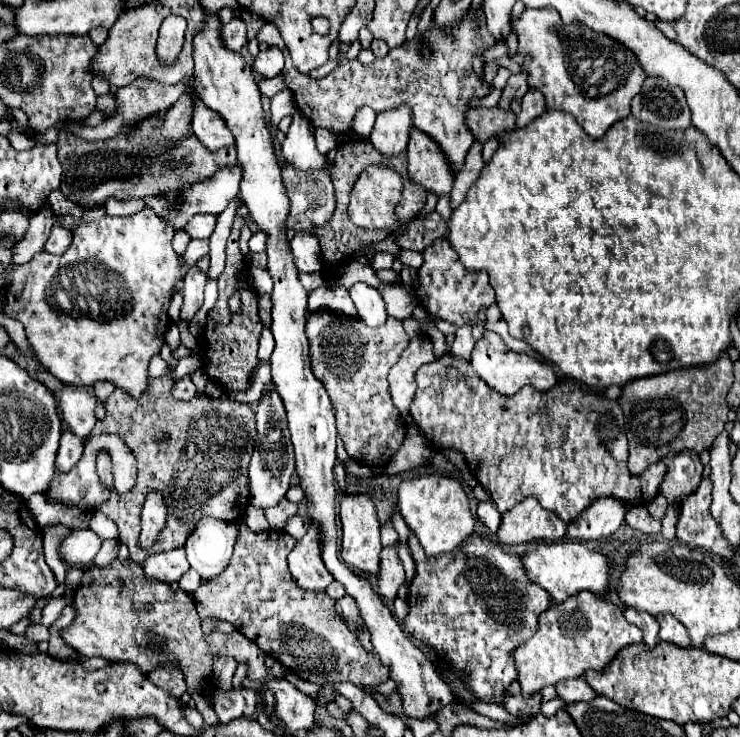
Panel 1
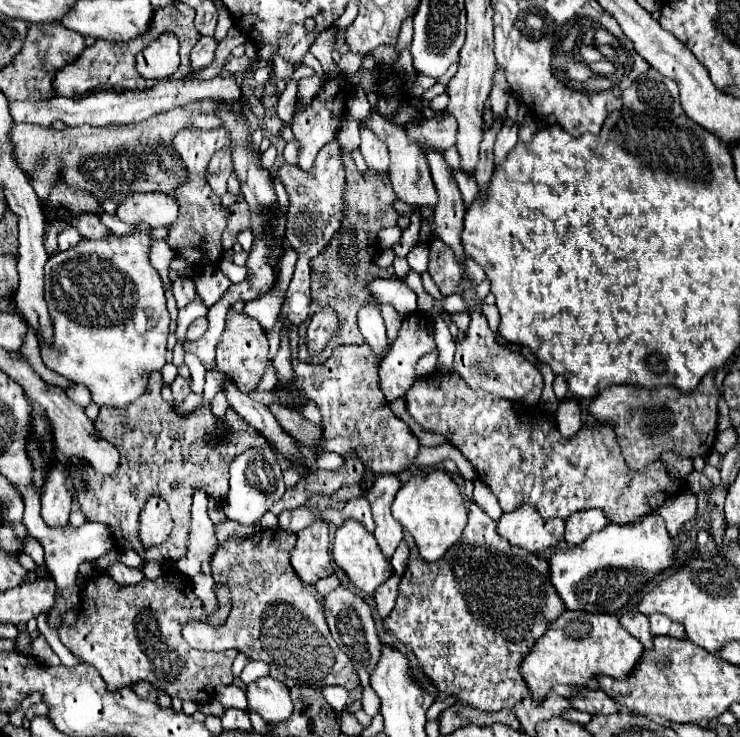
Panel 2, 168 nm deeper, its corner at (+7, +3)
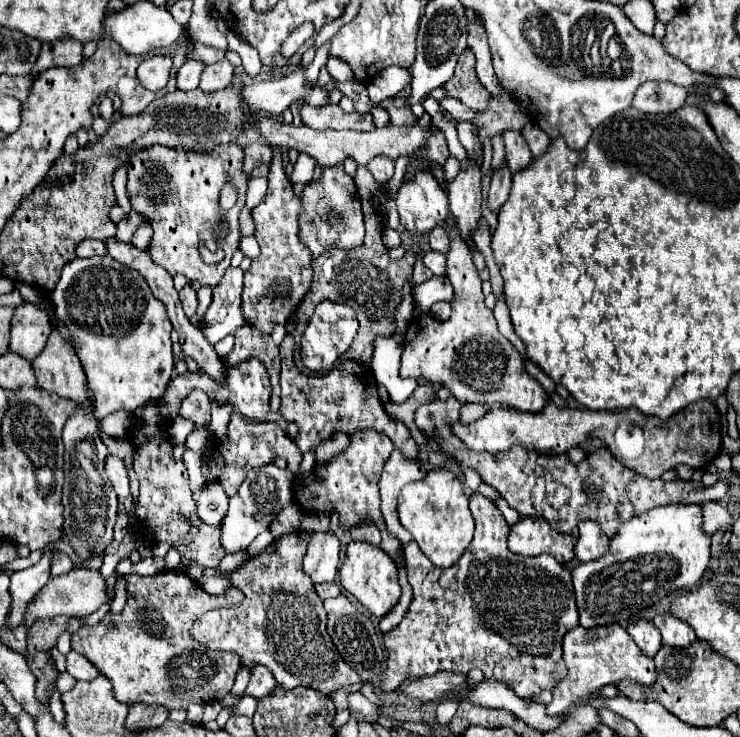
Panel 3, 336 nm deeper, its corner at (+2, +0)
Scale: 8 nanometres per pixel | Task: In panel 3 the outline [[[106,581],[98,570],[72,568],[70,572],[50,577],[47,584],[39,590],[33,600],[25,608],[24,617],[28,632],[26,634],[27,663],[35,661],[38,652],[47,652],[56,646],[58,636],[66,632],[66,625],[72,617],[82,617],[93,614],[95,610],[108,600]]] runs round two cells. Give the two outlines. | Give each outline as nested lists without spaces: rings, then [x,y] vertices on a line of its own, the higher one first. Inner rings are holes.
[[[72,568],[70,572],[59,576],[50,577],[47,584],[39,590],[33,600],[25,608],[24,617],[26,627],[30,627],[36,620],[52,619],[55,617],[69,616],[82,617],[93,614],[95,610],[108,600],[106,581],[98,570],[85,570]]]
[[[69,616],[55,617],[52,619],[36,620],[30,625],[26,634],[27,663],[30,665],[35,661],[38,652],[47,652],[56,646],[58,636],[66,632]]]

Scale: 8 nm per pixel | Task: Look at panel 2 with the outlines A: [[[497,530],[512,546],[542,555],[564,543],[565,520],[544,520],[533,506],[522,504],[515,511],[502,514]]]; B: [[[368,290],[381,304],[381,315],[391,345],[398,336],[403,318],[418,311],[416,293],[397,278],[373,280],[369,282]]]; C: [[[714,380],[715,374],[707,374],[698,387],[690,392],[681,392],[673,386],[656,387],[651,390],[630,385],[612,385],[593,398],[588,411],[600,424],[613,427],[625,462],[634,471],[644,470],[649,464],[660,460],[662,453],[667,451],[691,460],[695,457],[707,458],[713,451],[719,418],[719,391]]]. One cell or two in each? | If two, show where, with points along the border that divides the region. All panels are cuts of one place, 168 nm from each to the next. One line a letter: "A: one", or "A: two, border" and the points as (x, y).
A: one
B: two, border (381, 304), (390, 304), (402, 318)
C: one

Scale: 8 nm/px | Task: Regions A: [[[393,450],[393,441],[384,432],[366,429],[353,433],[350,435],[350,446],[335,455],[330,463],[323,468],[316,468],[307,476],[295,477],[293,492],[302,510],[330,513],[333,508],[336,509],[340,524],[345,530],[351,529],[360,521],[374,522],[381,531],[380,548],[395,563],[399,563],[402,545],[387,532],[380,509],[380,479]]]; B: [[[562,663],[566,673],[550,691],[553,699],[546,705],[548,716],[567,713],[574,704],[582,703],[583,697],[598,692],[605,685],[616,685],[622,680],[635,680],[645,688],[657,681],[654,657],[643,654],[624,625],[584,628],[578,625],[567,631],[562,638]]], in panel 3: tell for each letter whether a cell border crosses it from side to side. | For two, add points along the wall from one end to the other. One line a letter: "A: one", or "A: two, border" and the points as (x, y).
A: one
B: one

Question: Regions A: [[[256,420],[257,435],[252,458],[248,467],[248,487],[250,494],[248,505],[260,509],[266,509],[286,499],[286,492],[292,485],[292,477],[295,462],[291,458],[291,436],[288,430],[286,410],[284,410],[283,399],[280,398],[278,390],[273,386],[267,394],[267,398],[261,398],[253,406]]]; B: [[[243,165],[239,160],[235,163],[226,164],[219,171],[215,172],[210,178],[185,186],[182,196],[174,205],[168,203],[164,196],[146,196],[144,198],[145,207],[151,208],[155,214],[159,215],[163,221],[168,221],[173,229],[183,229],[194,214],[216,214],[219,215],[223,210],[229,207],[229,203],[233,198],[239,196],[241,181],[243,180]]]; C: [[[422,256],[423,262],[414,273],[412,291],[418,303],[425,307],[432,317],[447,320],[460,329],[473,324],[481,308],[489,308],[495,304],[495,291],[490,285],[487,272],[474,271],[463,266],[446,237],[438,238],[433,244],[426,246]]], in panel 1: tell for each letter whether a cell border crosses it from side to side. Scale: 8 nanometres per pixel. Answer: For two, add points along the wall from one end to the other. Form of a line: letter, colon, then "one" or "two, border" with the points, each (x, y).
A: one
B: one
C: one

